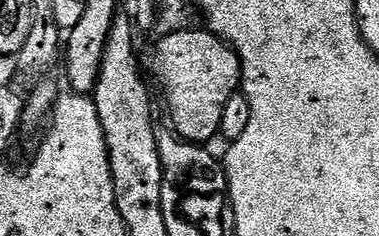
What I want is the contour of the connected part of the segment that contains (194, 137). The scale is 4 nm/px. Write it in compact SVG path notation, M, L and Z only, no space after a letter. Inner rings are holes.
M198 26L189 28L186 32L168 34L157 42L159 44L154 48L154 72L158 75L158 84L162 87L163 94L166 95L170 120L175 124L173 127L177 135L192 144L209 145L209 140L222 131L220 114L224 114L224 102L228 102L228 98L232 98L232 94L239 91L242 82L242 63L236 50L213 32Z

